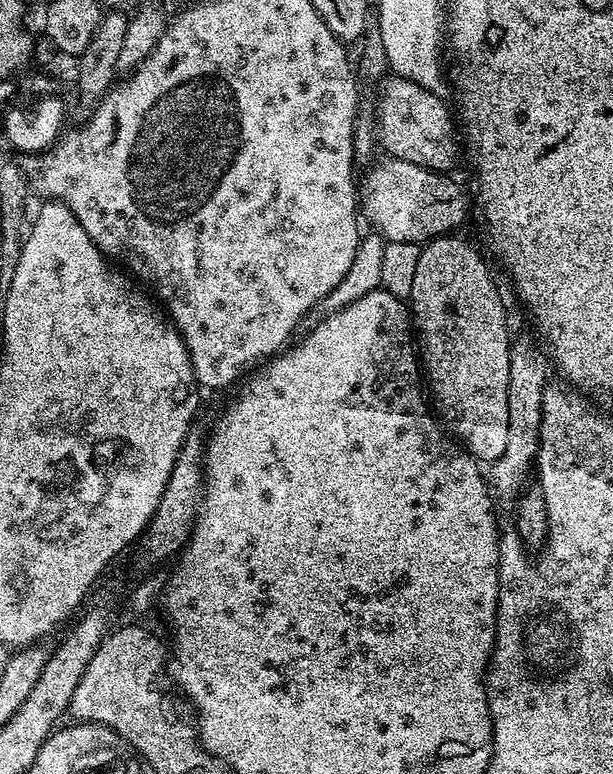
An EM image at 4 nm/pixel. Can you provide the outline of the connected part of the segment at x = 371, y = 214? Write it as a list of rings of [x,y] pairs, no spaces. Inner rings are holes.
[[[383,158],[368,173],[364,176],[364,184],[362,180],[362,187],[358,192],[358,204],[362,209],[362,216],[365,221],[369,220],[373,224],[375,231],[379,235],[383,236],[385,241],[390,243],[396,242],[406,242],[406,243],[416,243],[418,245],[423,245],[425,242],[431,240],[433,237],[447,237],[449,234],[455,233],[457,230],[455,228],[460,228],[464,224],[464,219],[468,216],[468,204],[470,208],[470,196],[464,193],[464,188],[460,184],[455,184],[451,179],[453,178],[448,174],[441,174],[438,172],[431,172],[428,168],[423,168],[422,166],[414,166],[414,162],[402,162],[401,160],[394,160],[391,158]]]

